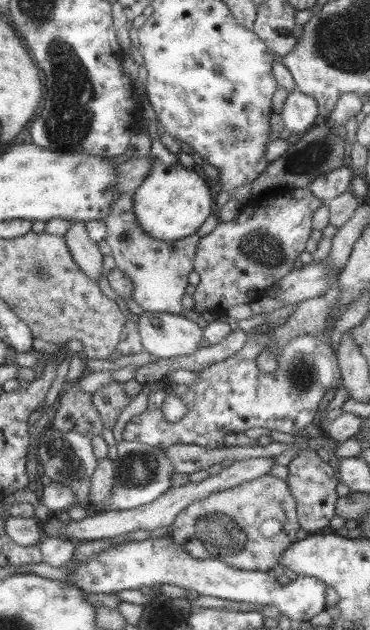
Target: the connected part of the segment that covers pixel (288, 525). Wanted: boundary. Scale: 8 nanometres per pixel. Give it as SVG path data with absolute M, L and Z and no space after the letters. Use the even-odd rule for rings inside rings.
M269 473L254 478L253 480L239 483L231 488L214 492L207 498L197 500L185 506L175 520L170 524L169 535L172 540L181 546L181 549L196 560L218 559L228 566L240 570L257 570L271 572L278 564L280 555L295 542L306 538L297 520L295 499L289 493L289 487L283 479L269 475ZM266 518L274 518L281 524L281 531L270 538L265 538L260 533L260 524Z

